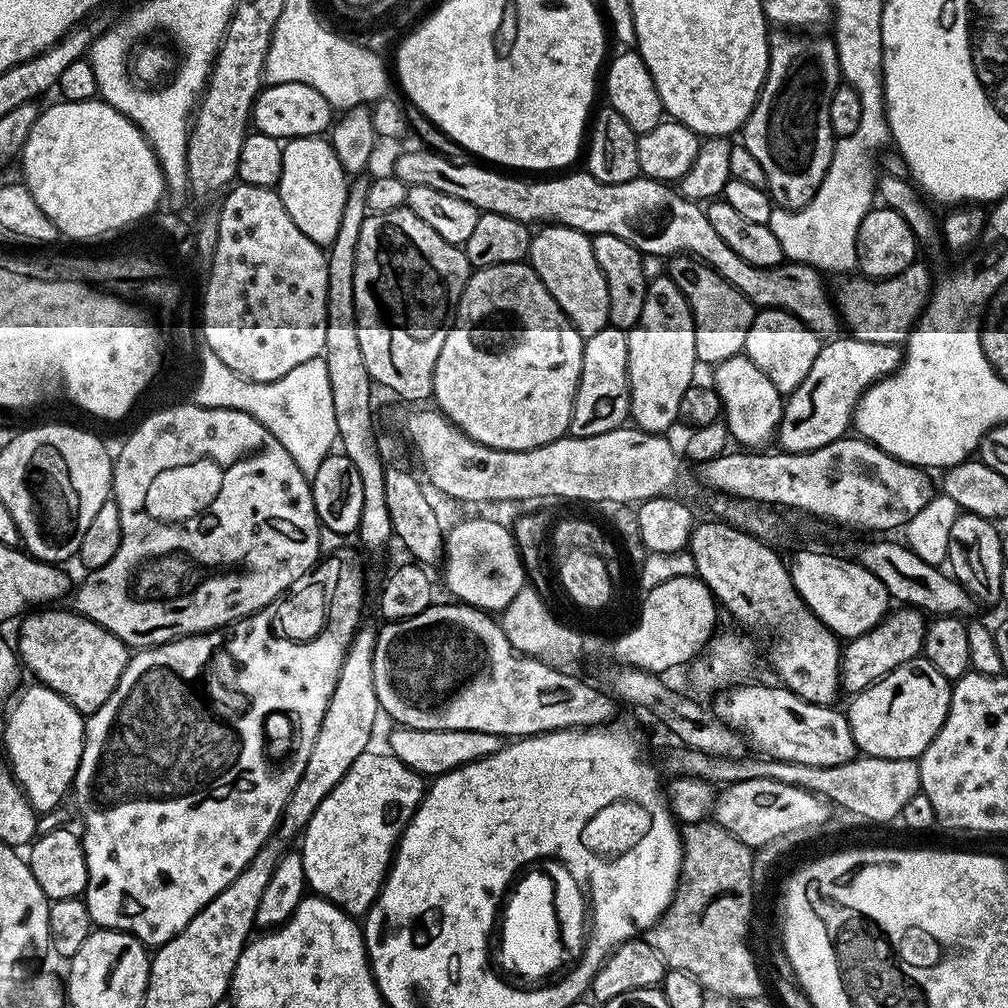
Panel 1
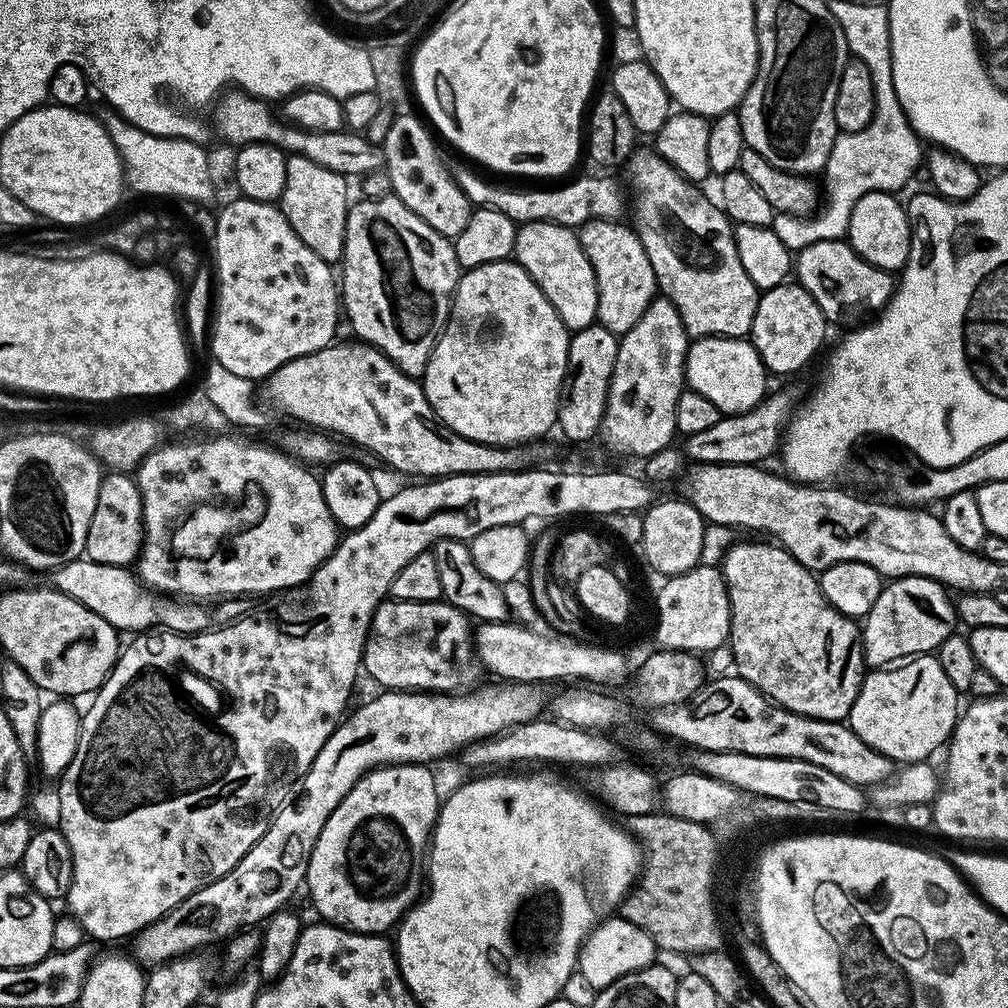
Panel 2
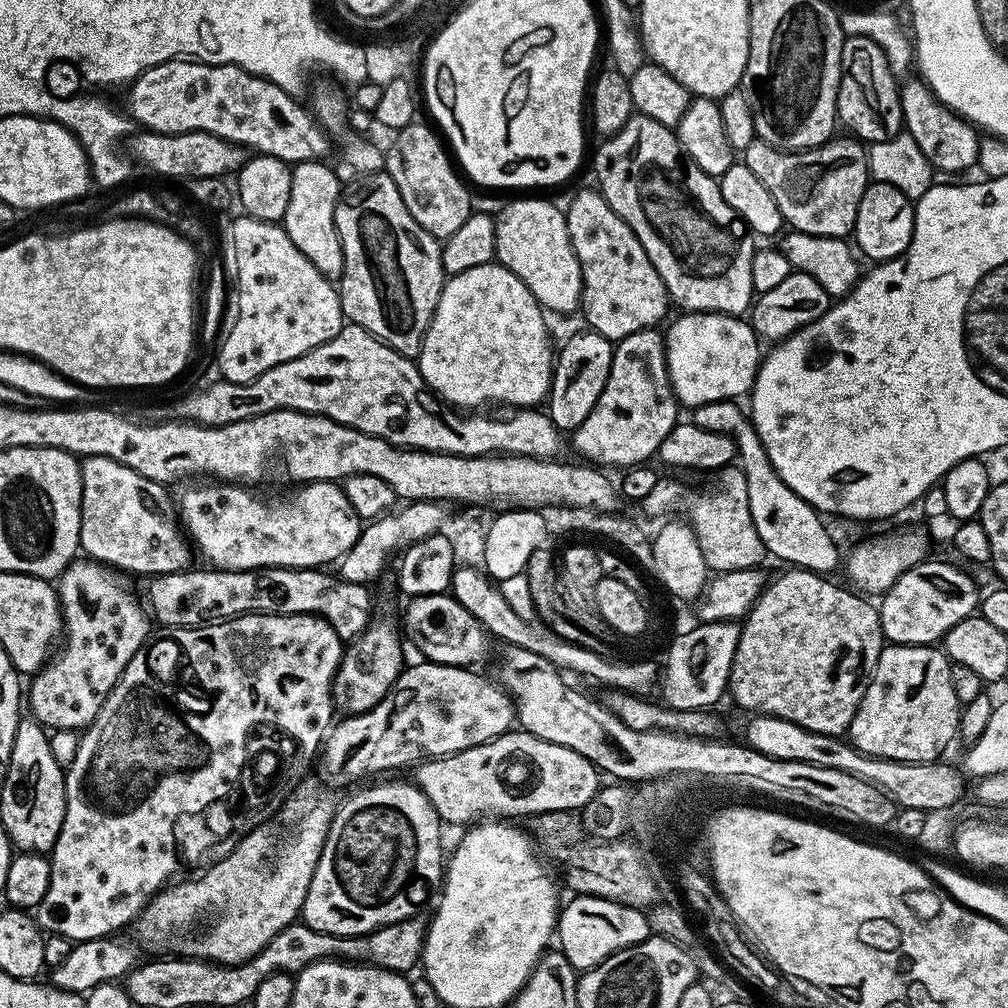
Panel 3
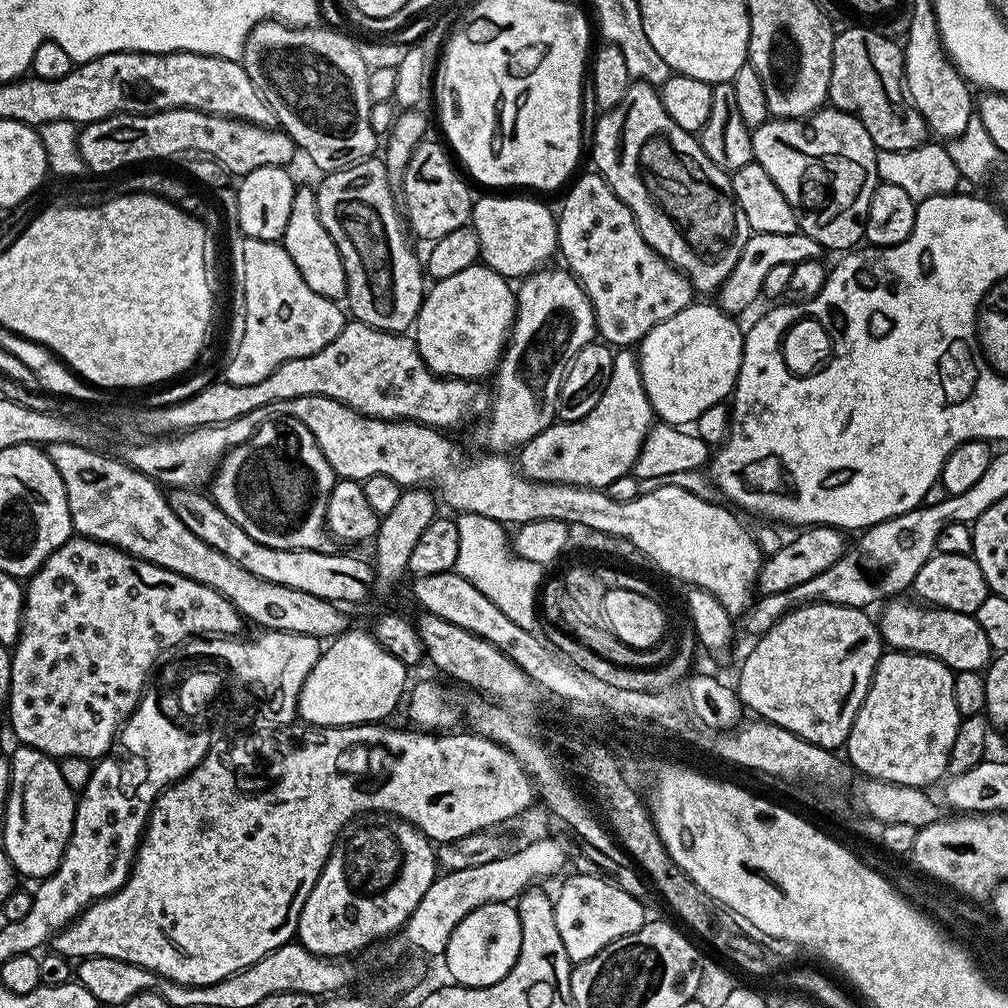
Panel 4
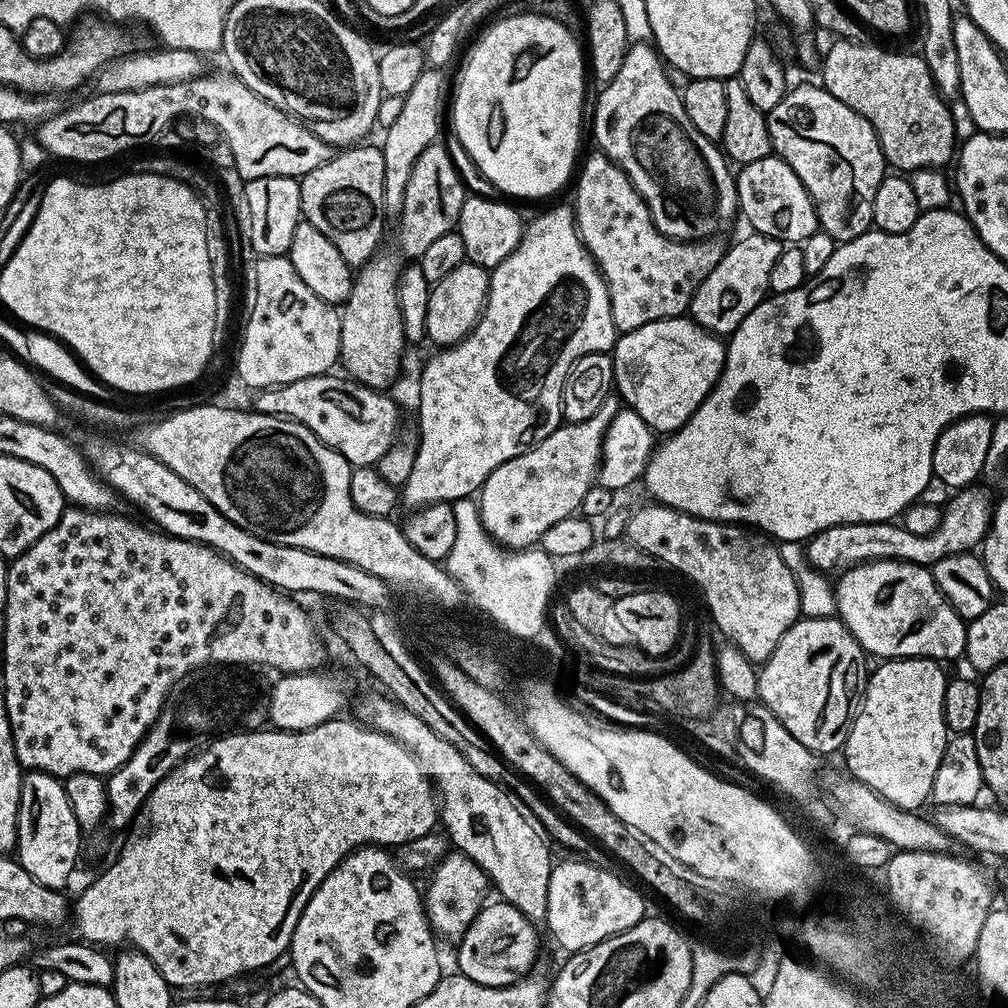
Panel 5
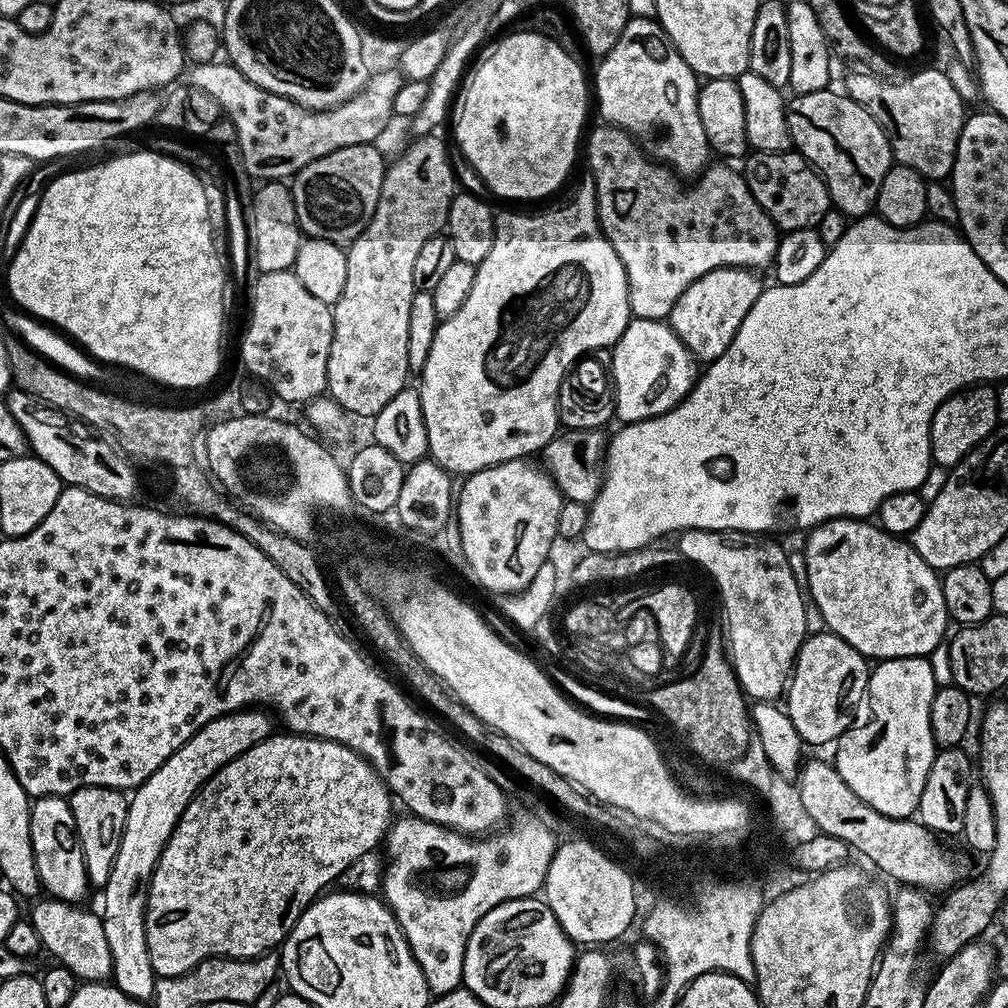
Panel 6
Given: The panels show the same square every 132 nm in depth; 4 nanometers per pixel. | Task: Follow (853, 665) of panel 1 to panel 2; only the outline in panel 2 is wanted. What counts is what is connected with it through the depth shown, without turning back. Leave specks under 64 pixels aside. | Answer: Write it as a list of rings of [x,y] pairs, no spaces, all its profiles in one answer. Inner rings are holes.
[[[897,576],[881,587],[878,602],[862,620],[864,663],[879,670],[921,654],[935,653],[940,643],[953,635],[958,617],[949,589],[925,576]]]

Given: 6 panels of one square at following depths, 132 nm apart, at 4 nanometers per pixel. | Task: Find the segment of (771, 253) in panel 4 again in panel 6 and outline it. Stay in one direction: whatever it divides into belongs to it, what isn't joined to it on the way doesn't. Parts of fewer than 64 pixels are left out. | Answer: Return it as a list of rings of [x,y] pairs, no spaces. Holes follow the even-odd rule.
[[[719,268],[710,270],[710,274],[702,274],[674,302],[666,321],[668,327],[678,334],[678,338],[700,362],[717,360],[734,342],[734,334],[738,334],[738,326],[742,326],[742,318],[750,314],[750,306],[758,302],[762,291],[762,283],[751,268]]]

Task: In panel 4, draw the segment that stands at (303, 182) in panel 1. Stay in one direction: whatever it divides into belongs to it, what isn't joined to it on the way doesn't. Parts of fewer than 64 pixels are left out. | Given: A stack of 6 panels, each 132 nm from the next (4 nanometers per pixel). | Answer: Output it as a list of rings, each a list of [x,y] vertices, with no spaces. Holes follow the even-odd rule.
[[[297,187],[294,202],[290,202],[290,222],[286,222],[286,230],[282,241],[286,254],[294,258],[294,266],[298,266],[298,274],[314,294],[322,294],[322,298],[340,302],[348,295],[346,286],[346,270],[342,262],[342,254],[338,254],[338,246],[334,246],[334,238],[326,234],[326,226],[322,226],[322,218],[318,214],[316,193],[310,187]]]

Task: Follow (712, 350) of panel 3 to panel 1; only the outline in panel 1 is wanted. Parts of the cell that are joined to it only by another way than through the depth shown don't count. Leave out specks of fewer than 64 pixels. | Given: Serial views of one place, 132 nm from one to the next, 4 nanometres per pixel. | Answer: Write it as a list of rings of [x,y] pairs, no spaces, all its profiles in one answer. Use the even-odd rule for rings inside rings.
[[[746,355],[726,358],[726,362],[715,365],[711,383],[720,396],[722,420],[727,425],[728,435],[736,440],[741,449],[760,450],[773,443],[776,427],[784,413],[784,400],[781,392],[776,389],[774,382],[750,362]]]

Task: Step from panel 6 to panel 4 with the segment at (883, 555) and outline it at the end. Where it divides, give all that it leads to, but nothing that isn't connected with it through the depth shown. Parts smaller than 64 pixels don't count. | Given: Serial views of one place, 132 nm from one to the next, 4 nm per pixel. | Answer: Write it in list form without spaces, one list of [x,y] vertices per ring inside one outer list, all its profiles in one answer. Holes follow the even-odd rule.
[[[893,598],[879,609],[880,639],[889,649],[933,656],[935,660],[940,660],[947,668],[951,668],[953,673],[987,669],[994,653],[982,626],[978,626],[975,615],[929,606],[915,599],[904,599],[908,598]]]

